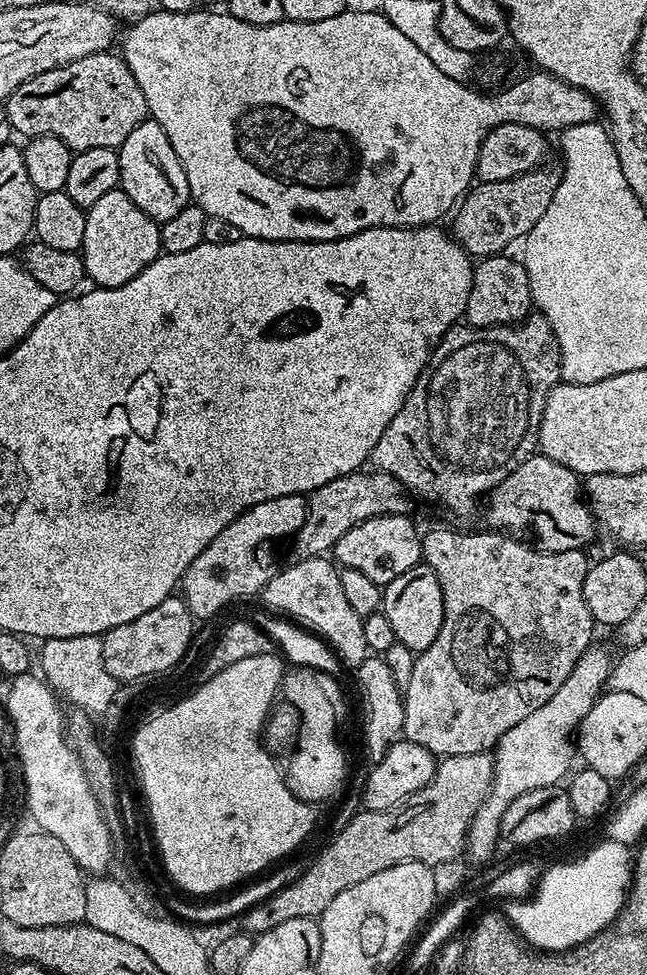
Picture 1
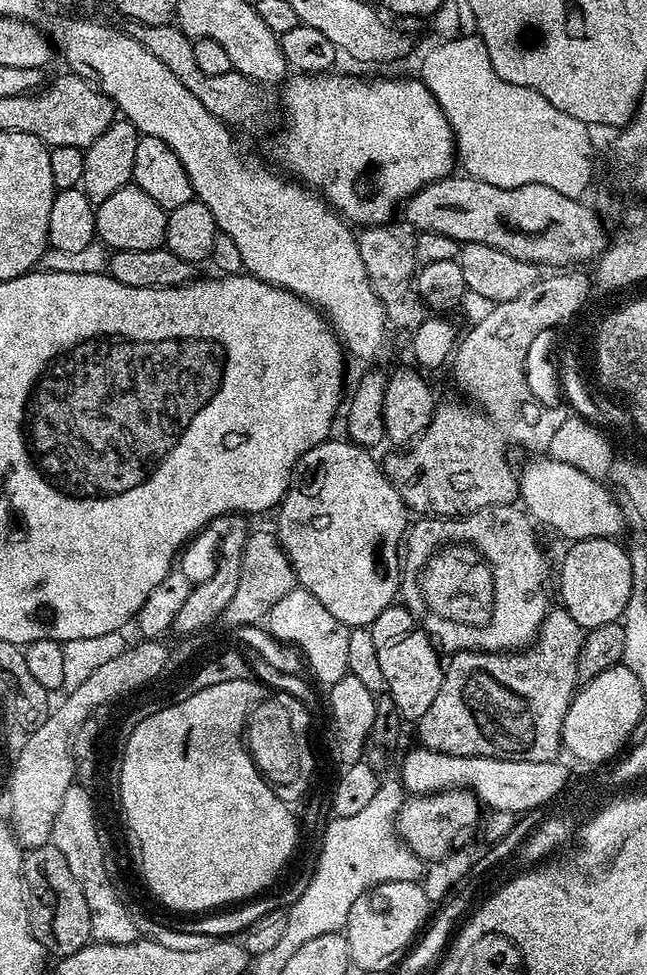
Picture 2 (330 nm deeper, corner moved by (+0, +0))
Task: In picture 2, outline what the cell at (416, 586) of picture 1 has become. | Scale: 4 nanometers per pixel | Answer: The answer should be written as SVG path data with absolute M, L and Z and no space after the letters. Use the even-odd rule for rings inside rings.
M404 606L382 610L382 614L378 614L378 618L370 627L374 638L374 651L378 654L378 663L382 669L386 695L394 698L394 706L401 718L418 722L422 714L430 710L438 690L442 690L445 665L442 660L440 664L441 653L437 645Z

